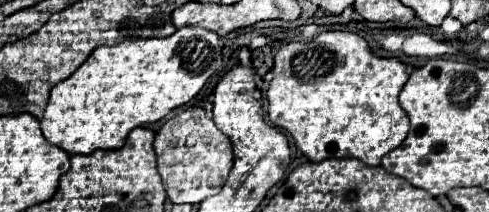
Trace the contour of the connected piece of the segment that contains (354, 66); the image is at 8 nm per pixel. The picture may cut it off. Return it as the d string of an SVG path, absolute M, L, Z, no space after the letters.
M322 32L312 42L290 42L276 52L272 74L274 78L268 88L268 118L294 138L298 150L311 162L326 158L358 158L374 166L408 136L410 120L398 104L398 94L408 80L406 66L396 58L374 56L366 40L358 34Z

